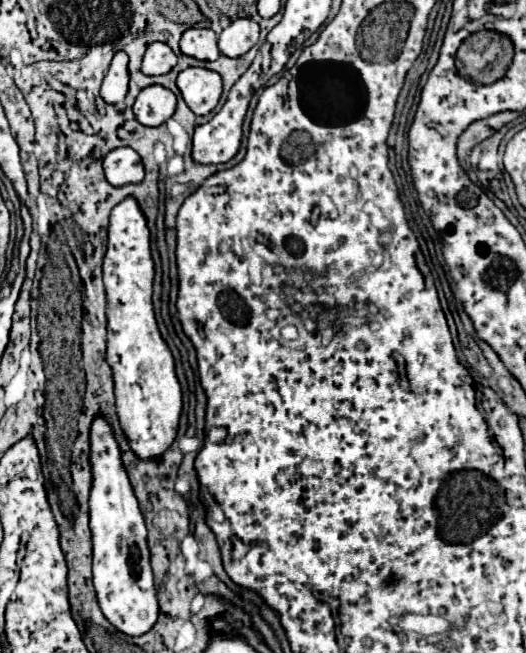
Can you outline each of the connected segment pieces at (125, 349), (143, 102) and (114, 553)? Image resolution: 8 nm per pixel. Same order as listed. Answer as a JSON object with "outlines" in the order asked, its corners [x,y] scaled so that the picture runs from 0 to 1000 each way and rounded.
{"outlines":[[[[241,299],[211,323],[203,387],[196,400],[196,433],[203,449],[203,556],[215,568],[215,583],[219,583],[222,639],[245,675],[245,688],[264,703],[306,700],[325,685],[340,657],[340,639],[348,626],[348,602],[333,571],[333,553],[314,519],[302,510],[295,476],[291,476],[291,458],[287,458],[291,424],[295,424],[295,406],[287,394],[287,363],[283,363],[279,332],[264,308],[253,299]]],[[[283,130],[260,145],[253,173],[264,188],[279,194],[302,194],[333,173],[333,164],[337,152],[321,136],[306,130]]],[[[196,639],[177,645],[173,657],[177,749],[169,761],[173,816],[177,816],[177,893],[196,942],[238,972],[260,975],[279,969],[302,942],[291,874],[283,865],[279,810],[249,749],[245,730],[230,709],[222,675]]]]}

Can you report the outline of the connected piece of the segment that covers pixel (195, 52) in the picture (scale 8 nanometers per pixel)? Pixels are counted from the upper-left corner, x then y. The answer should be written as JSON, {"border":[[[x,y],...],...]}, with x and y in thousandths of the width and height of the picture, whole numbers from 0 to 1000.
{"border":[[[356,44],[344,57],[344,78],[382,93],[409,93],[420,84],[413,54],[401,44]]]}

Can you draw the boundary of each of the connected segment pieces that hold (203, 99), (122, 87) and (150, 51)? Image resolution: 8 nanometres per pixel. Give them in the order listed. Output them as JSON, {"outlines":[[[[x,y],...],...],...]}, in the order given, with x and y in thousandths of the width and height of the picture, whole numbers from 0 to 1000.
{"outlines":[[[[359,103],[337,115],[337,133],[371,176],[394,176],[416,158],[420,115],[390,103]]],[[[222,78],[211,100],[207,100],[207,109],[203,109],[200,121],[196,121],[196,130],[192,130],[192,149],[203,158],[230,158],[238,152],[241,130],[245,130],[241,96],[245,96],[241,81]]],[[[287,66],[272,87],[268,109],[276,115],[314,115],[337,100],[337,87],[314,66]]]]}

